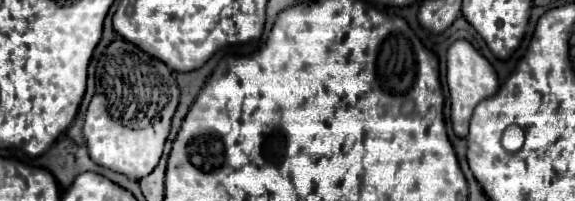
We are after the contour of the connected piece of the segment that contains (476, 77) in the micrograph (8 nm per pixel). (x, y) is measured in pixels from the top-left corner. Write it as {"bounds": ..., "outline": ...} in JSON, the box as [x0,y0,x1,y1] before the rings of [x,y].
{"bounds":[447,40,499,138],"outline":[[[457,40],[449,46],[447,50],[447,86],[449,86],[449,94],[451,99],[451,122],[453,130],[457,136],[465,138],[469,132],[469,120],[471,114],[475,110],[475,106],[493,96],[499,88],[499,80],[497,74],[493,70],[493,66],[489,64],[489,60],[485,56],[481,56],[471,42],[467,40]]]}

